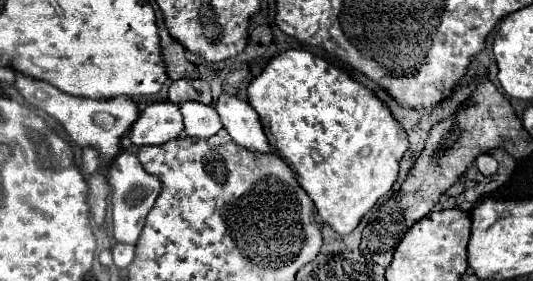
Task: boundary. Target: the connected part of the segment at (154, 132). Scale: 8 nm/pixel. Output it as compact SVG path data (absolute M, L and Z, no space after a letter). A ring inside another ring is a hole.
M153 102L149 104L135 124L131 126L129 138L137 146L165 144L177 138L183 130L179 106L173 102Z

